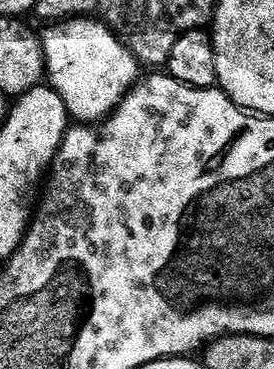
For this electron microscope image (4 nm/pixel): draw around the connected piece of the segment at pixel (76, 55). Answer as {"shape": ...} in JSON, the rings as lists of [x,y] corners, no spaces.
{"shape":[[[70,18],[45,30],[48,31],[43,31],[42,41],[47,81],[62,96],[69,115],[77,123],[96,124],[107,119],[128,95],[130,84],[141,81],[137,55],[121,39],[120,42],[116,39],[119,38],[117,31],[103,20]]]}

